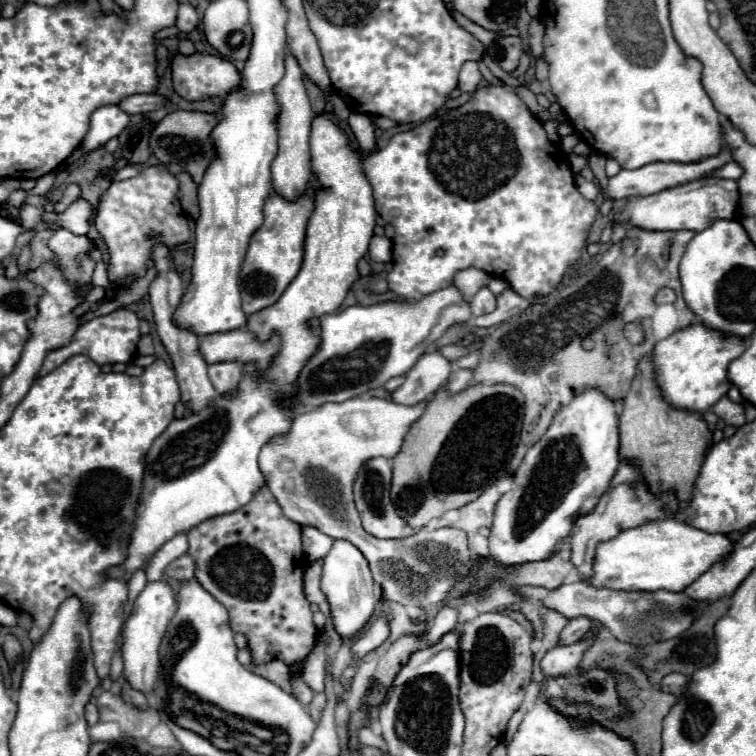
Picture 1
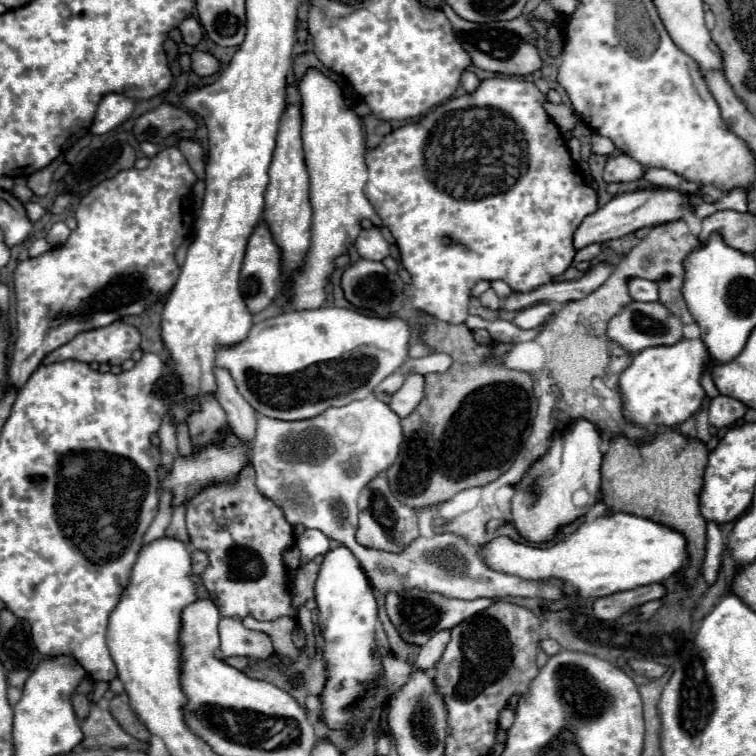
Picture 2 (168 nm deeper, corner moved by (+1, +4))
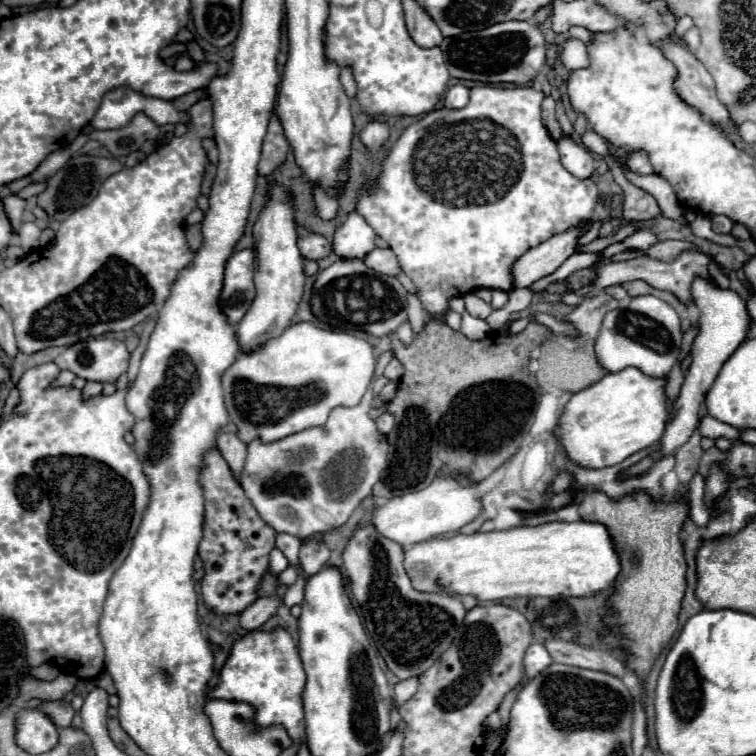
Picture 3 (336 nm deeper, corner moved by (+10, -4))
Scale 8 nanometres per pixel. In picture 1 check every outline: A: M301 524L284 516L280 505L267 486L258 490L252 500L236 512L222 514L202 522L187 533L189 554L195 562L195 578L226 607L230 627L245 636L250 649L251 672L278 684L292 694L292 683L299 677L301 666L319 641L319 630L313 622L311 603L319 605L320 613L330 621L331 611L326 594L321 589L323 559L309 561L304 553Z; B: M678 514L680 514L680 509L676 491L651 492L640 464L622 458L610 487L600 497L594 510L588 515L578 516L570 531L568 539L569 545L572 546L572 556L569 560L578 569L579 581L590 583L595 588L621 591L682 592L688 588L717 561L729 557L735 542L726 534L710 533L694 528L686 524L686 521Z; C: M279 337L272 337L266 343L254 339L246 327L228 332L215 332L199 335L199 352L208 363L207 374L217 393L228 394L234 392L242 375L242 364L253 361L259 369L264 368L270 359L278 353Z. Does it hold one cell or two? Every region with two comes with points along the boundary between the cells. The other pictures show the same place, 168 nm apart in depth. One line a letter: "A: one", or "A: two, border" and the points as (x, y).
A: two, border (310, 562), (303, 574), (303, 593), (311, 602)
B: two, border (678, 515), (629, 527), (612, 539), (602, 541), (595, 548), (589, 582)
C: two, border (208, 364), (215, 361), (232, 359), (237, 360), (241, 364)

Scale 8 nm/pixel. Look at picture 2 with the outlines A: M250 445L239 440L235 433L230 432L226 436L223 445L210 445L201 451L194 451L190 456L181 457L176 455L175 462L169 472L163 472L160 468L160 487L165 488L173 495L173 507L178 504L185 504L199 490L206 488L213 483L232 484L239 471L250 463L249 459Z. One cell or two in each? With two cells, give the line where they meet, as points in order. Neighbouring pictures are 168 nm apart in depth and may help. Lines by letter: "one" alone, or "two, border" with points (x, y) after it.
A: one

